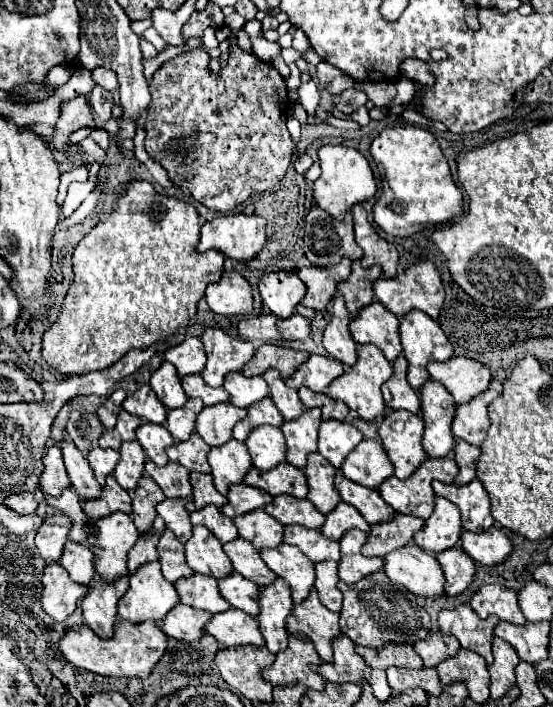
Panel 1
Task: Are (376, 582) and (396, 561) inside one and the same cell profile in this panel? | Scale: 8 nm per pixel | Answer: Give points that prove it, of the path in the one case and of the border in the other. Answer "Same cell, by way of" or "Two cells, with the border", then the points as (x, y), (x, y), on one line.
Two cells, with the border (383, 570), (392, 582), (400, 583), (411, 593), (424, 598)

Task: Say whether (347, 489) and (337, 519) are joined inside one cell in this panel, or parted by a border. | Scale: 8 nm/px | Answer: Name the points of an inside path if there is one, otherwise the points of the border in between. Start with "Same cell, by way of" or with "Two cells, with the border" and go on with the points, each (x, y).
Two cells, with the border (341, 501), (353, 505), (370, 525)

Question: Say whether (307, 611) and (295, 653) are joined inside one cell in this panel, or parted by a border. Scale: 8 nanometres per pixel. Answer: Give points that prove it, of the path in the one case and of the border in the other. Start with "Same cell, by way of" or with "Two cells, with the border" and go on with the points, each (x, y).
Two cells, with the border (289, 635), (307, 636), (311, 639), (322, 661)

